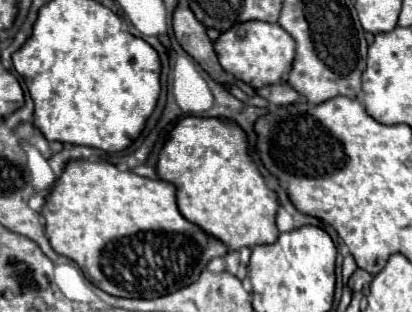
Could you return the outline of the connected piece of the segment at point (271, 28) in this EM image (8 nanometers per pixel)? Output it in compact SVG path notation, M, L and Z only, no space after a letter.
M263 21L237 23L229 31L223 31L213 43L213 47L223 71L255 89L279 83L291 69L295 57L293 37L289 37L289 33L283 31L279 23L263 23Z

